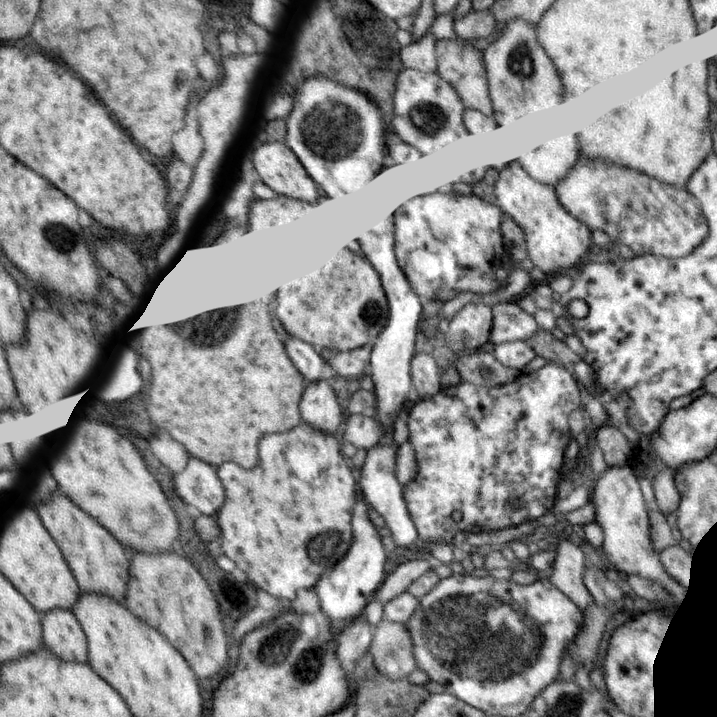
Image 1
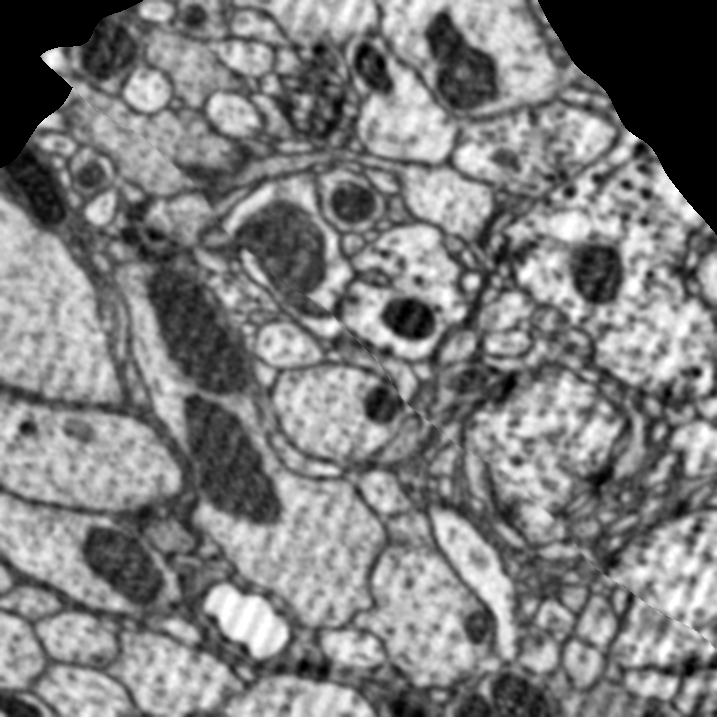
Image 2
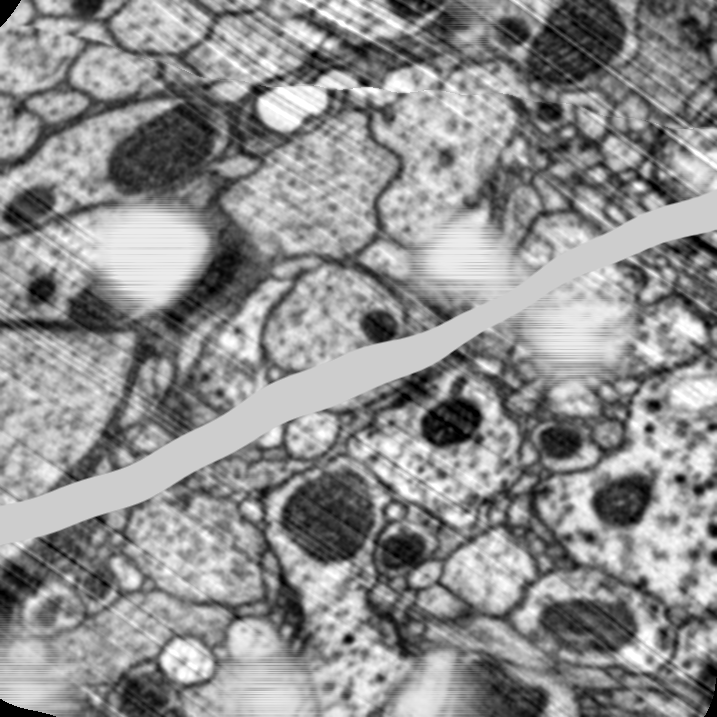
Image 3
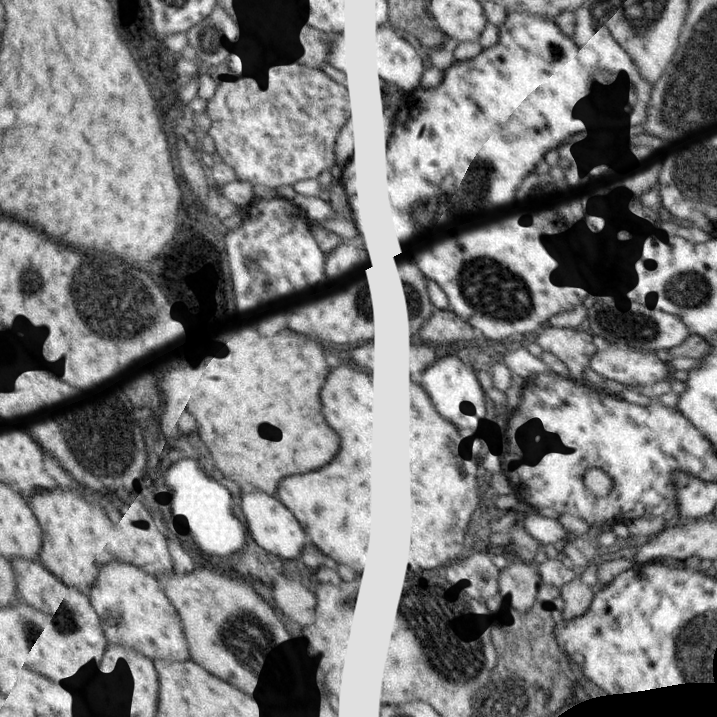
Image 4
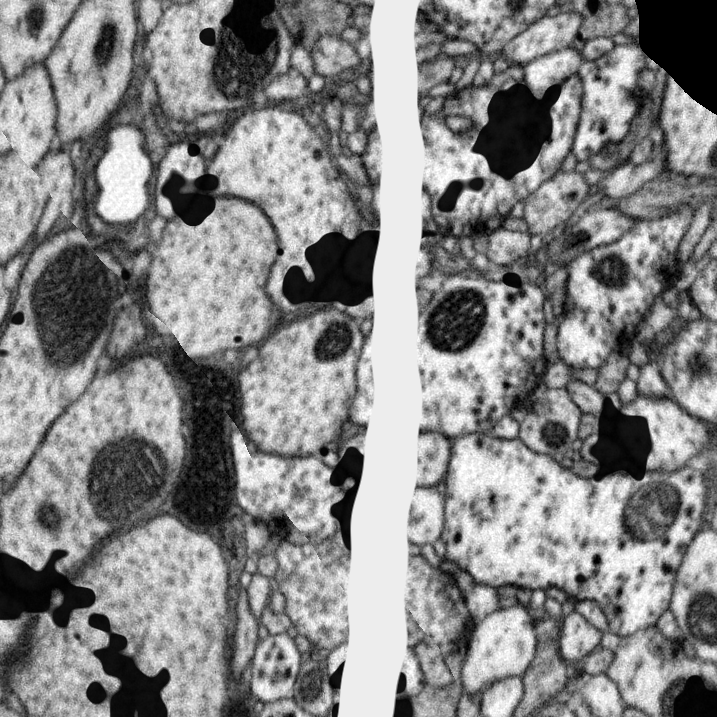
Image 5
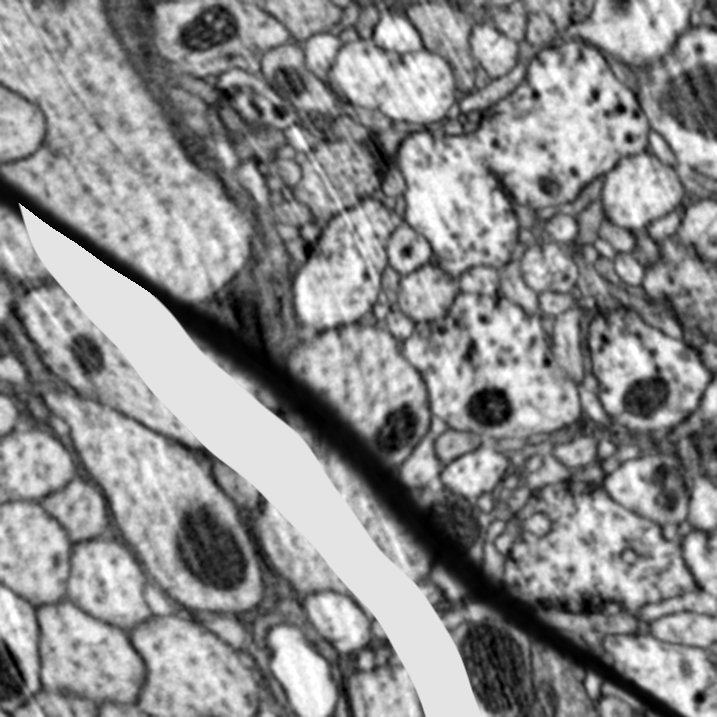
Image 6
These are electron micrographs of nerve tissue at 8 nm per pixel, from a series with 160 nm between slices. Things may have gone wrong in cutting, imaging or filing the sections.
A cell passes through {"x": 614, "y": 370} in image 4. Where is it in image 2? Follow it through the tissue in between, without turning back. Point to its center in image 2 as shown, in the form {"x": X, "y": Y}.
{"x": 502, "y": 344}

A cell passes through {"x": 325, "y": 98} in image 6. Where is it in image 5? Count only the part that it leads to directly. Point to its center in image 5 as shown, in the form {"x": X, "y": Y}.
{"x": 315, "y": 691}

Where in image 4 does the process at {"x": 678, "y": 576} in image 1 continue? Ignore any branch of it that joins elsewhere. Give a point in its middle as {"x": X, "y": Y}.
{"x": 710, "y": 540}

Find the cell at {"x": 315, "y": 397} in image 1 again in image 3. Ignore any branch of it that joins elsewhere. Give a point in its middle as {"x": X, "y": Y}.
{"x": 385, "y": 257}

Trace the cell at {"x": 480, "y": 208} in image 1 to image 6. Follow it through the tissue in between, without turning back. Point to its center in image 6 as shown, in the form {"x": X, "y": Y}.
{"x": 486, "y": 367}

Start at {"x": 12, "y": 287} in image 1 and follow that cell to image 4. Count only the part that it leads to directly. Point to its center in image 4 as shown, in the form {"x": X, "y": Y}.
{"x": 6, "y": 454}

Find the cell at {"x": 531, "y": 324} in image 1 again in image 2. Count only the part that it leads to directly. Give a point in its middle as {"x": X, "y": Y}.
{"x": 511, "y": 309}

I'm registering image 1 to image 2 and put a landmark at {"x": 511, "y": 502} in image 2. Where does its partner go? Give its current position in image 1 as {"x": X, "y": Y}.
{"x": 426, "y": 465}

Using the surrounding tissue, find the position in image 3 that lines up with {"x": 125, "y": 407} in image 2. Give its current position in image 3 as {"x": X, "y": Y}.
{"x": 136, "y": 331}

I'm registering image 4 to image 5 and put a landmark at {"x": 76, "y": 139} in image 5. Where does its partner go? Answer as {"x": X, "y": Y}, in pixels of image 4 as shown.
{"x": 209, "y": 608}

